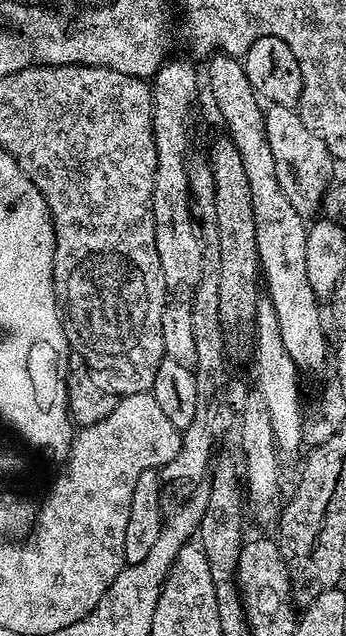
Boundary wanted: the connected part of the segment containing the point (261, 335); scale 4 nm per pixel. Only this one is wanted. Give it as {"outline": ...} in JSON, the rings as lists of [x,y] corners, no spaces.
{"outline":[[[267,295],[258,296],[255,313],[255,340],[251,364],[257,372],[257,389],[259,399],[267,407],[267,415],[271,415],[271,431],[273,443],[282,458],[288,459],[301,445],[301,435],[305,425],[301,422],[301,391],[297,387],[299,370],[297,364],[287,355],[287,347],[283,347],[283,335],[279,335],[279,319],[275,319],[275,307]]]}

